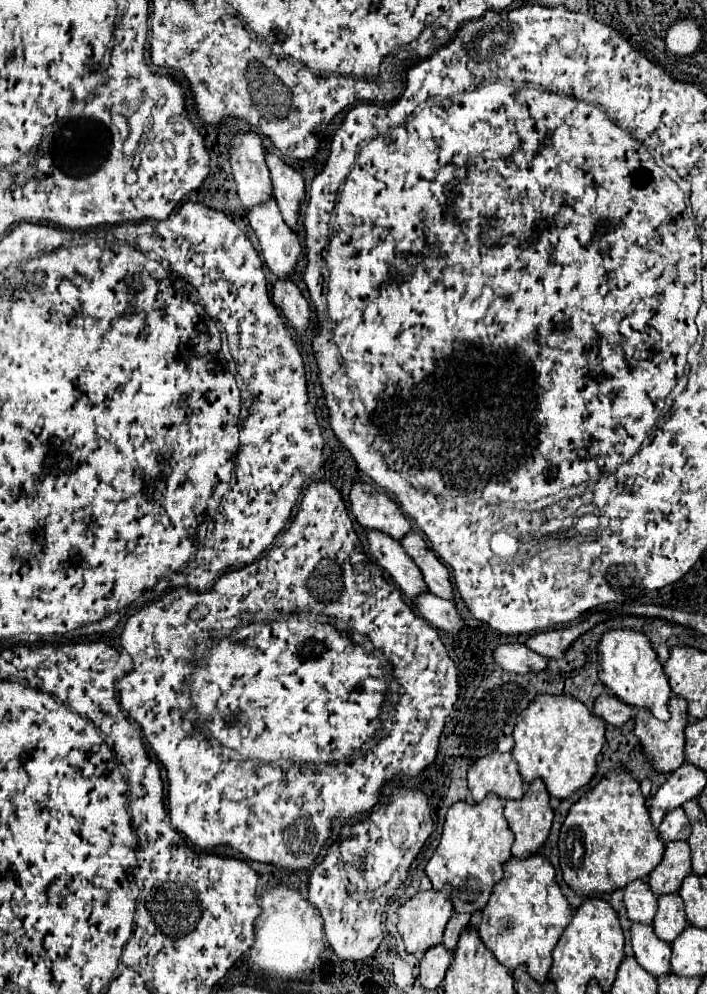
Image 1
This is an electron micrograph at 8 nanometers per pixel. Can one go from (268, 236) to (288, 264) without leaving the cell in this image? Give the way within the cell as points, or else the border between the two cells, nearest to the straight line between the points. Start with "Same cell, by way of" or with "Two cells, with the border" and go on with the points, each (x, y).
Same cell, by way of (276, 250)

